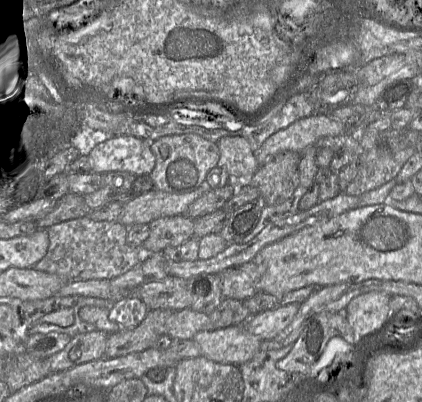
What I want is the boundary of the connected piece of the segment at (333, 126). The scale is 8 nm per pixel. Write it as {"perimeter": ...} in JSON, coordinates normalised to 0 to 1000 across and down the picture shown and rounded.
{"perimeter":[[[746,281],[713,294],[642,336],[611,373],[602,376],[611,418],[630,405],[637,388],[673,376],[711,381],[725,366],[749,361],[765,341],[803,338],[815,331],[815,306],[780,291],[775,281]]]}

